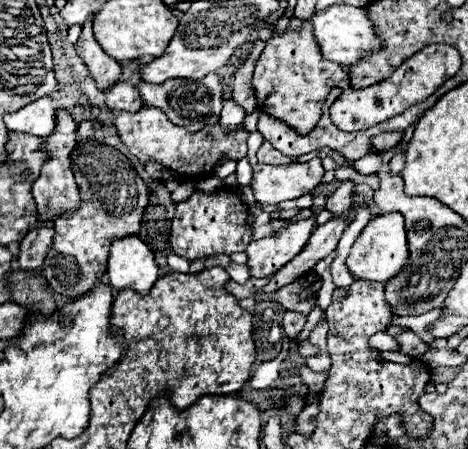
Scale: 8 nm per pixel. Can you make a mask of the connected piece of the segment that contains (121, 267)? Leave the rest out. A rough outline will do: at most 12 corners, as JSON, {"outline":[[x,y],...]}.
{"outline":[[133,234],[113,240],[115,290],[147,294],[159,276],[151,248]]}

